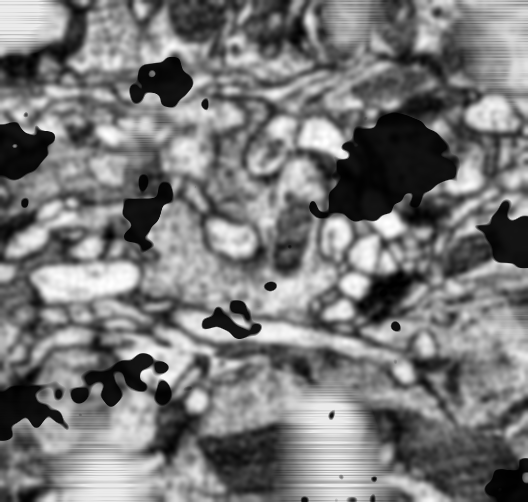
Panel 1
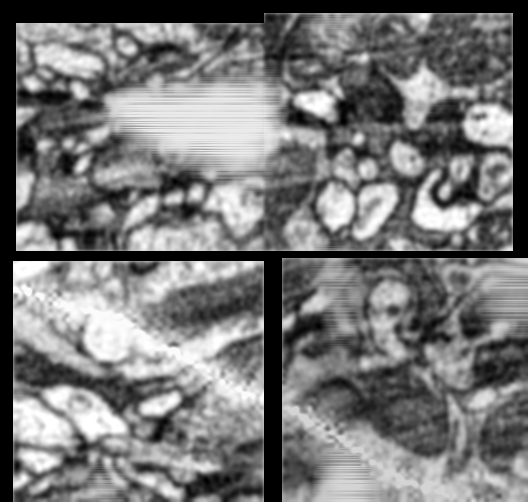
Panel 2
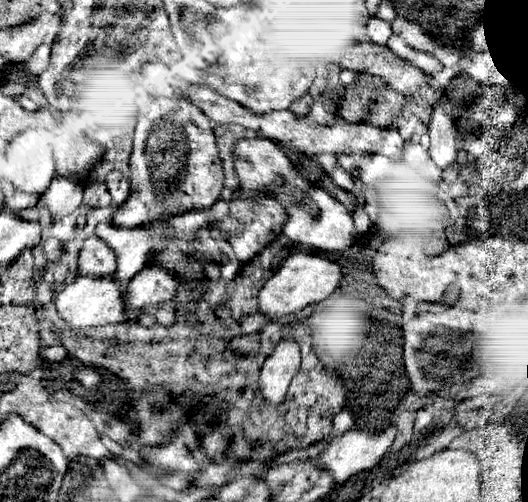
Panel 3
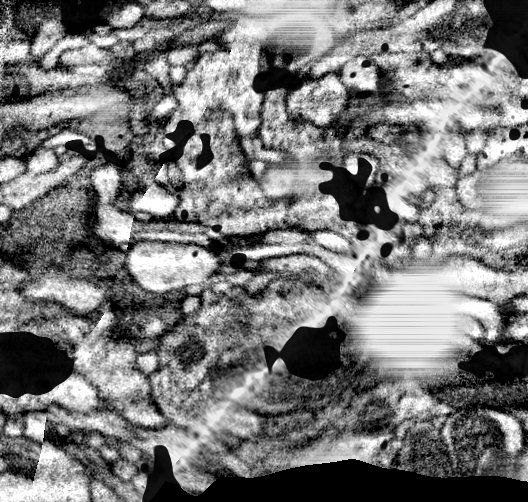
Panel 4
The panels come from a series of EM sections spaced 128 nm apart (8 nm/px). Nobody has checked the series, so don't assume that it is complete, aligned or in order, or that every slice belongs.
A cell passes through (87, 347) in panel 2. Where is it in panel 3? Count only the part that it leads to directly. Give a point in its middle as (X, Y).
(303, 278)

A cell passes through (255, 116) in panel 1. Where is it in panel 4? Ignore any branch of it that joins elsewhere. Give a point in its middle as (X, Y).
(218, 194)

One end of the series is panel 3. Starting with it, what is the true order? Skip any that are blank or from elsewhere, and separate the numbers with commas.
3, 4, 1, 2

